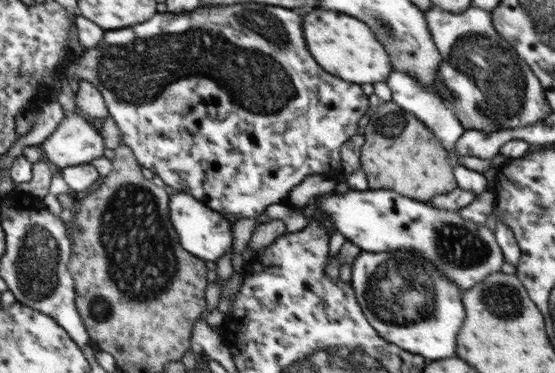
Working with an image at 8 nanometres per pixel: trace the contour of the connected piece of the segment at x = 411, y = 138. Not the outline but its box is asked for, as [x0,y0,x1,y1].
[361,102,458,203]

